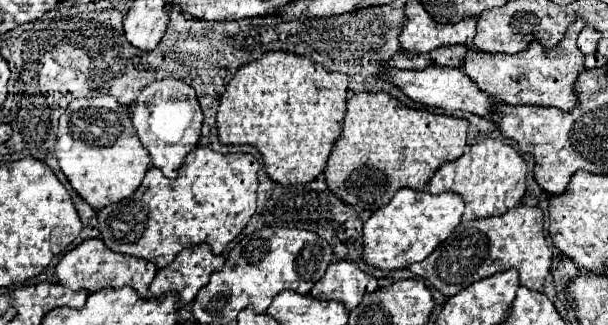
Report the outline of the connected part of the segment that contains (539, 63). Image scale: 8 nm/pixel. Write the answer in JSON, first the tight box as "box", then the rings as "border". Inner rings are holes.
{"box":[465,20,585,112],"border":[[[575,20],[561,42],[555,48],[545,50],[541,44],[533,42],[527,50],[517,54],[491,54],[473,50],[465,56],[465,74],[477,82],[481,90],[491,94],[493,98],[517,106],[517,104],[531,104],[531,106],[555,106],[563,112],[569,112],[577,106],[577,90],[575,82],[577,76],[585,70],[583,62],[585,56],[577,48],[579,30],[585,26],[583,20]]]}

